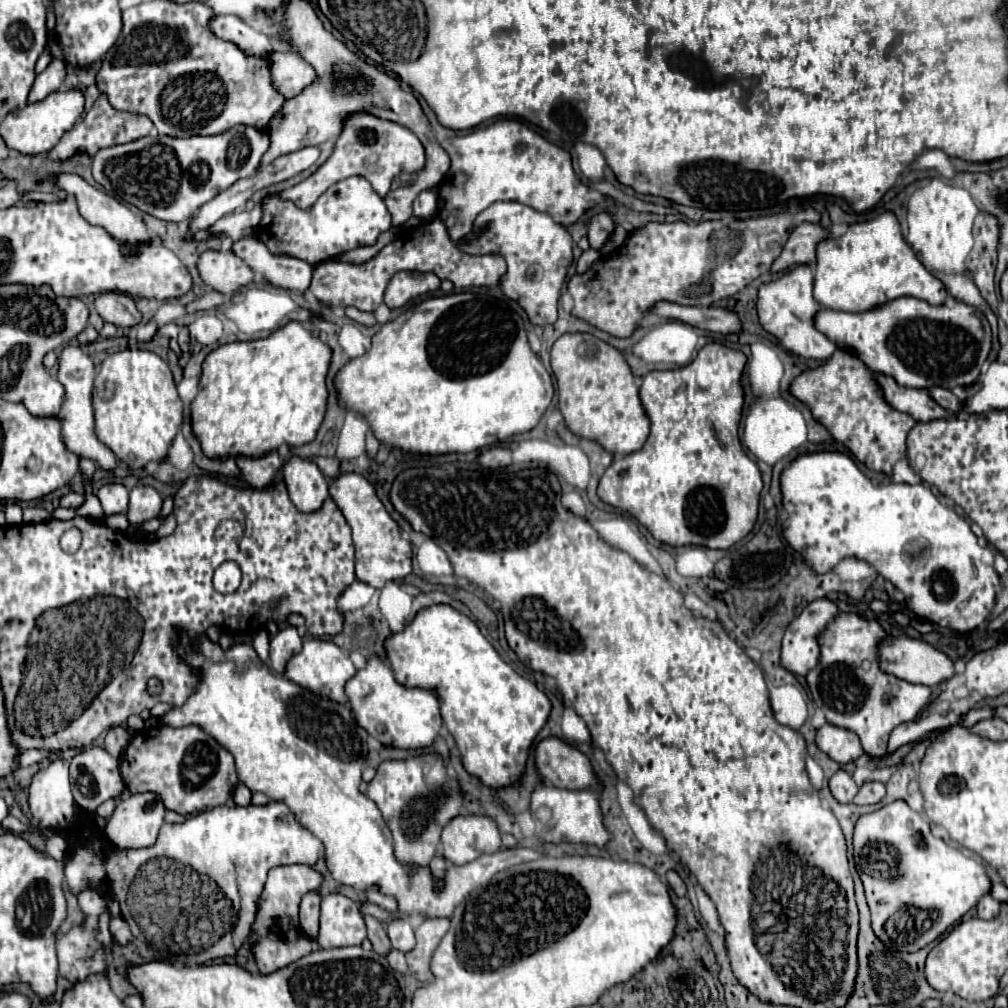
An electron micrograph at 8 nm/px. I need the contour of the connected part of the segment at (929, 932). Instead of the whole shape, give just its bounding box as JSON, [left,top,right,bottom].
[854,801,990,953]

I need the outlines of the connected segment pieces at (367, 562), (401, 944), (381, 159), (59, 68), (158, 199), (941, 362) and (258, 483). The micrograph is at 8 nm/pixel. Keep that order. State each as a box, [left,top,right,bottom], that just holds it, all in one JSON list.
[[328,473,412,589],[388,919,416,953],[280,113,426,209],[28,43,66,103],[92,125,268,221],[818,297,992,387],[236,451,282,489]]

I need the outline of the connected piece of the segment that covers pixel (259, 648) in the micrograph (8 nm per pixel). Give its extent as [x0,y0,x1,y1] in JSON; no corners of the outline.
[252,630,270,662]

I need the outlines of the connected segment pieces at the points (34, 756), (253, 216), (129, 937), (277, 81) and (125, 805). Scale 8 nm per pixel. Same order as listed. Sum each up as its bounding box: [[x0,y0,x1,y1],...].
[[16,749,44,767],[210,191,264,241],[110,917,134,947],[268,51,316,99],[106,793,164,849]]

